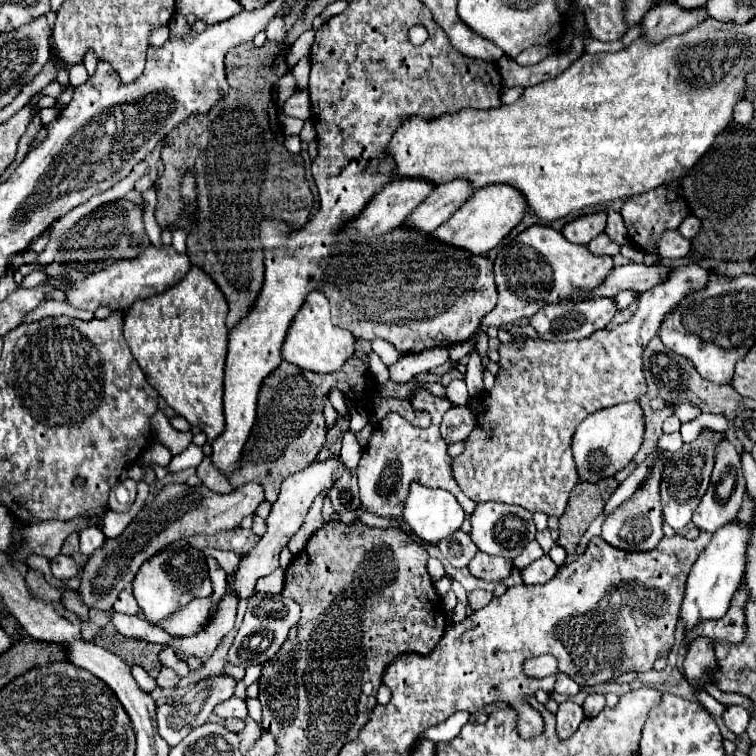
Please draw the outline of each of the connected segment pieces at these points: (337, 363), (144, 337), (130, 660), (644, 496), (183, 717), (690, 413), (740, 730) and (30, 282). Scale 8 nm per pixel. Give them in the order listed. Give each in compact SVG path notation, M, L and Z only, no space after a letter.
M311 292L287 330L285 342L281 346L281 358L299 368L329 374L329 372L337 372L345 364L345 360L353 356L353 352L355 352L353 334L331 326L329 300L321 292Z
M193 266L187 276L173 286L173 290L165 290L161 294L149 296L145 300L137 300L125 318L125 340L143 370L149 384L167 400L167 404L183 416L191 426L201 428L207 434L207 442L213 442L225 430L223 416L223 372L225 372L225 356L227 356L227 304L221 290L201 268Z
M107 626L107 628L101 630L97 644L101 644L103 648L111 650L117 656L121 656L121 660L125 660L127 664L137 664L137 666L145 668L145 672L149 672L151 678L159 676L161 662L159 662L157 654L165 646L149 644L149 642L137 640L137 638L125 638L119 632L115 632L113 626Z
M665 458L659 460L653 468L653 472L649 474L647 482L637 490L637 494L633 498L629 498L627 502L623 502L613 514L609 514L603 522L603 532L601 538L605 542L609 542L615 548L621 550L653 550L661 538L663 538L663 512L661 512L661 502L659 502L659 482L661 482L661 472L663 472L663 464Z
M219 676L219 678L209 678L209 680L201 680L197 682L181 700L179 704L161 704L155 710L157 716L157 730L159 736L169 744L169 746L177 746L193 728L205 724L213 712L213 708L221 702L225 702L229 696L233 696L235 690L235 678L231 676Z
M677 404L677 410L675 410L675 414L683 420L683 422L689 422L689 420L695 420L699 414L701 414L701 410L699 408L695 408L695 406L691 406L691 404Z
M729 706L723 712L723 722L733 734L741 736L741 734L745 734L747 724L749 724L749 712L743 706Z
M31 272L31 274L27 274L25 278L23 278L23 282L21 282L21 288L31 288L31 286L41 286L41 284L45 284L49 280L49 276L45 274L45 272Z

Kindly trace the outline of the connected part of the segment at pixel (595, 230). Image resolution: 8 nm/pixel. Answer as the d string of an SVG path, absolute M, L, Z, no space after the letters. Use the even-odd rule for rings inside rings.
M603 212L589 214L569 222L561 232L573 244L589 244L595 236L599 236L605 230L605 222L607 222L607 214Z

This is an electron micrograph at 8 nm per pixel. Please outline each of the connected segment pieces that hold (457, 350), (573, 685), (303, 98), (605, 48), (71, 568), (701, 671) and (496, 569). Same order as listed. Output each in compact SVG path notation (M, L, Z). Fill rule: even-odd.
M477 334L475 336L471 336L467 342L463 342L463 344L457 344L457 346L451 346L449 348L449 352L451 352L451 358L453 360L463 360L463 358L467 358L473 350L475 350L475 344L477 344Z
M559 676L559 678L557 678L555 692L559 692L559 694L569 694L569 696L575 696L579 690L581 690L581 686L579 686L575 680L571 680L569 676Z
M297 90L285 104L283 112L293 118L307 120L311 116L311 102L309 102L309 92L307 90Z
M587 36L587 42L585 42L585 52L617 52L617 50L623 50L623 42L617 40L617 42L599 42L595 38L589 38Z
M59 554L55 560L51 560L51 572L55 578L67 580L67 578L73 578L79 574L79 566L71 556Z
M695 638L689 644L689 652L685 658L685 676L695 688L703 688L703 682L709 680L709 672L715 668L713 664L713 642L709 638Z
M477 552L467 568L475 578L481 578L487 582L489 580L499 582L499 580L509 578L509 574L513 570L513 560L507 560L503 556L489 556L489 554Z

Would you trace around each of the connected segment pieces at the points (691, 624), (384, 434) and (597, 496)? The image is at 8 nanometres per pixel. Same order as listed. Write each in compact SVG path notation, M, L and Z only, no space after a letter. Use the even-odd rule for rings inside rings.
M727 524L725 528L719 528L713 534L709 546L705 548L705 552L701 552L701 556L693 564L685 584L685 598L679 612L683 632L693 630L697 624L705 620L717 620L727 614L729 602L743 580L747 540L749 540L749 528L739 524Z
M429 394L429 414L433 418L429 428L417 428L397 412L389 412L383 420L377 422L371 436L371 444L365 448L357 466L359 488L361 488L361 508L365 512L381 518L397 520L401 530L411 532L411 528L403 522L403 506L405 506L411 482L419 482L421 486L427 486L427 488L449 490L453 492L453 496L459 500L459 504L465 508L467 514L475 510L477 504L461 492L461 488L451 476L451 458L447 454L447 444L439 434L439 424L445 412L447 412L447 400Z
M603 478L599 482L579 482L569 498L565 514L559 518L559 542L569 554L575 552L587 526L603 512L609 496L617 488L615 478Z

